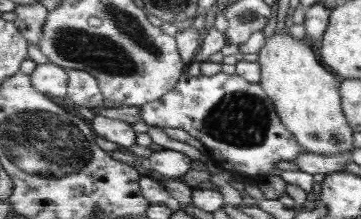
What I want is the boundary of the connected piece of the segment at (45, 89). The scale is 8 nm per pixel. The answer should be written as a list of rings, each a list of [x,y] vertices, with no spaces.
[[[49,62],[38,66],[34,78],[35,87],[47,96],[67,98],[70,90],[70,73],[67,68]]]

